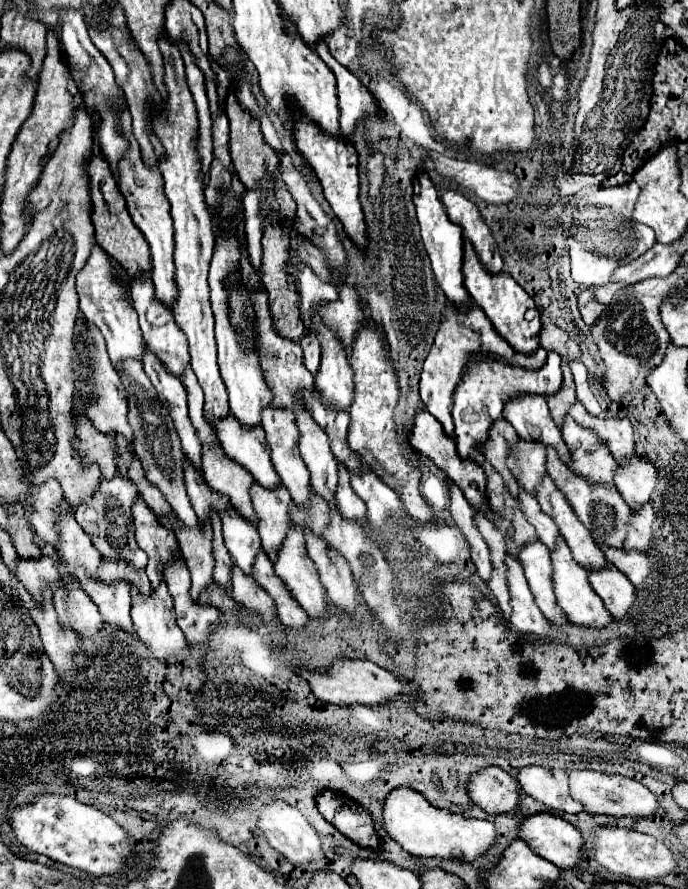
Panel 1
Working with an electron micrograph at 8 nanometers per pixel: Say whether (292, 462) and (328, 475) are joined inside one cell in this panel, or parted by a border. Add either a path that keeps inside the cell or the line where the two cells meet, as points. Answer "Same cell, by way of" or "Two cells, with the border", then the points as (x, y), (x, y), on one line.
Two cells, with the border (295, 414), (295, 420), (299, 429), (299, 452), (310, 474), (309, 484), (311, 487), (311, 494)

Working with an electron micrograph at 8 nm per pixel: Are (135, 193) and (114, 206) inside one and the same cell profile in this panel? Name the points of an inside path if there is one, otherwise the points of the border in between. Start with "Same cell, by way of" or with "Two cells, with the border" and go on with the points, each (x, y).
Two cells, with the border (118, 181), (119, 188), (124, 194), (128, 211), (132, 216), (132, 221), (144, 234), (150, 246), (152, 256), (152, 272), (150, 273)

